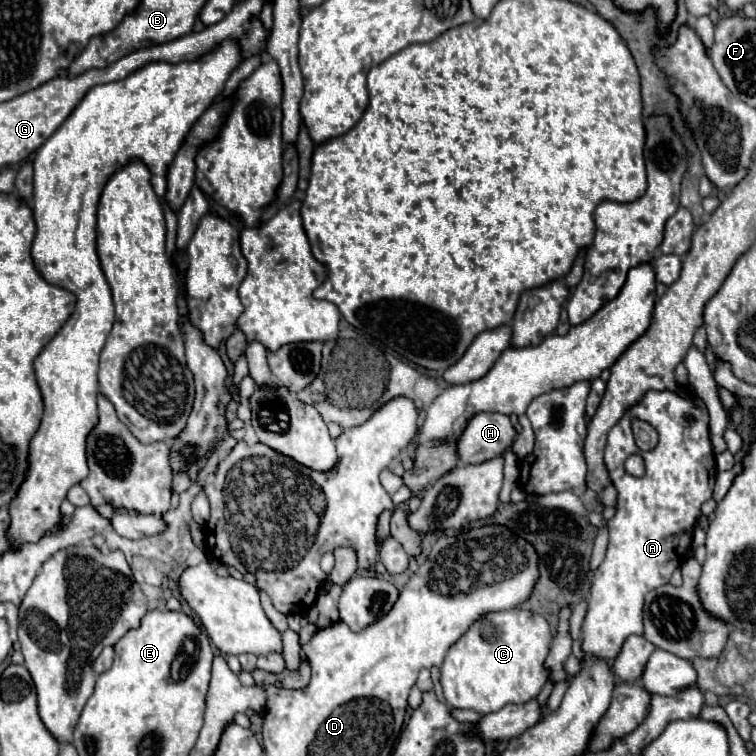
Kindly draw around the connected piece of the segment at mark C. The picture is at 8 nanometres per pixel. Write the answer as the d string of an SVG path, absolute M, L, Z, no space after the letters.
M509 609L483 615L445 655L439 681L447 703L485 715L499 711L507 703L527 703L535 699L547 681L543 661L549 653L549 643L551 629L537 613Z

